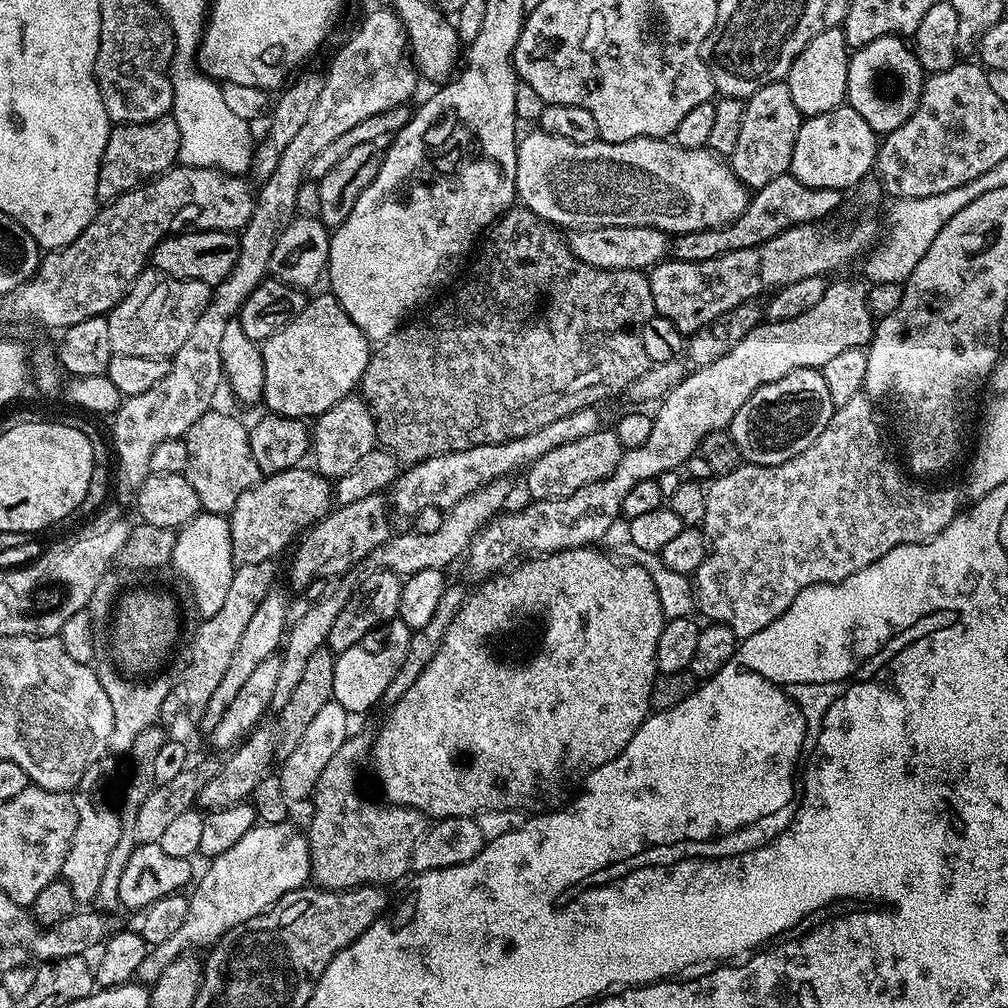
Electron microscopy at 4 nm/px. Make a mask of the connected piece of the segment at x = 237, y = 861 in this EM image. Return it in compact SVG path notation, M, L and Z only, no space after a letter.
M292 822L257 823L256 827L242 834L242 839L234 842L226 854L211 857L209 864L212 865L201 876L199 873L191 889L182 926L170 938L166 938L166 942L151 945L146 958L142 958L142 966L138 966L136 971L137 981L148 986L155 984L158 974L162 974L162 970L166 970L174 958L215 944L231 928L262 914L286 893L305 887L312 875L307 835L301 829L299 832Z

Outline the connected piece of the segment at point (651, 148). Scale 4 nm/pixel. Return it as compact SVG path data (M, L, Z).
M533 130L529 136L521 135L516 146L516 195L519 203L525 208L547 220L553 226L561 226L572 216L573 225L577 229L590 229L596 227L654 227L658 231L667 234L679 234L681 232L693 232L694 230L706 230L707 228L720 228L729 224L734 218L738 218L746 210L750 199L749 189L738 179L731 170L731 167L715 152L707 147L703 148L682 148L679 144L668 138L655 140L654 138L634 138L630 142L618 142L608 144L605 140L597 138L589 144L578 142L566 142L566 138L554 138L550 134Z

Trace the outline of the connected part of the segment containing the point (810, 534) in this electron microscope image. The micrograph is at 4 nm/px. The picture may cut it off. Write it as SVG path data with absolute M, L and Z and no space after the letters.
M861 394L850 398L850 402L839 405L833 411L826 430L822 430L822 434L818 434L818 438L814 438L814 442L810 446L806 446L806 450L802 450L802 454L798 454L778 466L762 466L744 462L730 474L715 477L707 485L706 514L702 525L702 531L706 537L706 555L694 573L694 604L698 612L700 608L701 614L708 616L704 618L730 626L730 630L734 630L737 638L758 634L758 630L770 626L770 622L774 622L774 618L783 614L790 606L790 602L794 602L796 595L802 590L806 590L806 586L836 584L840 580L850 578L850 574L878 562L878 558L882 558L882 554L890 554L890 550L903 544L926 542L930 538L942 534L942 530L946 530L946 526L950 526L950 522L962 508L959 498L948 488L927 488L924 485L927 483L917 482L903 467L895 468L888 461L888 456L884 453L884 444L880 441L880 428L876 425L876 412L872 408L875 408L873 401L869 400L867 395Z

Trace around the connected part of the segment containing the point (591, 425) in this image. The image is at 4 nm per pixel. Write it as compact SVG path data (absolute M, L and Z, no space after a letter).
M595 407L583 408L542 426L529 436L509 440L506 444L473 444L464 446L461 452L444 450L439 454L429 454L425 460L419 460L403 469L402 475L394 484L396 504L404 512L420 512L423 508L452 508L459 500L474 494L485 484L503 481L519 468L520 471L527 469L539 456L550 454L550 450L562 446L563 443L575 442L588 434L594 434L602 424L596 412L599 411Z

